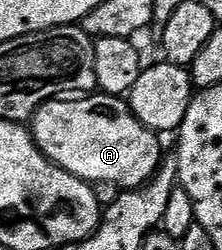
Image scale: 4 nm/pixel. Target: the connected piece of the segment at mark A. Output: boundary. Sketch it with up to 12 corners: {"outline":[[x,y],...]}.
{"outline":[[117,95],[44,103],[30,121],[50,162],[93,184],[143,187],[159,136]]}

